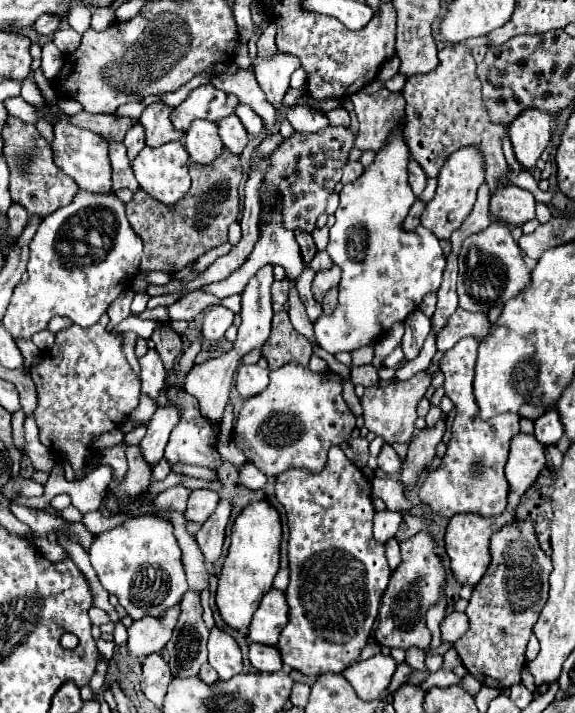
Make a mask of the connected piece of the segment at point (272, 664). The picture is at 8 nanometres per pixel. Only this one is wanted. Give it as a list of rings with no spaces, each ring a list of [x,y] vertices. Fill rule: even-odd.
[[[255,642],[249,644],[249,662],[259,672],[277,672],[277,670],[281,670],[281,664],[283,664],[277,648],[265,646],[265,644],[255,644]]]

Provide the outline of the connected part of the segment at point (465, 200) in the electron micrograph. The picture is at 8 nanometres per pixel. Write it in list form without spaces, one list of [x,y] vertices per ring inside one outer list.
[[[463,148],[453,152],[447,162],[443,164],[439,178],[437,178],[437,190],[433,200],[425,206],[421,214],[421,224],[431,230],[437,238],[449,238],[467,218],[471,212],[475,198],[477,198],[477,188],[485,182],[485,168],[483,168],[483,156],[477,148]]]

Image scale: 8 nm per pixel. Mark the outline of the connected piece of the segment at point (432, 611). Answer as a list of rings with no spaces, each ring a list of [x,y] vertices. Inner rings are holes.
[[[441,596],[439,598],[439,604],[435,604],[435,608],[429,608],[427,610],[427,628],[431,630],[431,636],[433,636],[431,648],[437,648],[441,644],[441,640],[439,640],[441,638],[439,624],[441,624],[441,620],[445,616],[445,608],[447,608],[447,602],[445,602],[445,596]]]

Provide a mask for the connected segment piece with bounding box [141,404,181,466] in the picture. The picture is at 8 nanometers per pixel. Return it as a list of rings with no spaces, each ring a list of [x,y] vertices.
[[[173,404],[169,406],[159,406],[155,410],[155,414],[151,416],[149,420],[149,426],[147,426],[147,434],[145,438],[141,440],[141,448],[143,448],[143,456],[145,460],[153,466],[157,464],[161,458],[163,458],[163,448],[169,440],[169,434],[171,430],[177,426],[181,418],[181,412],[179,408],[175,408]]]

